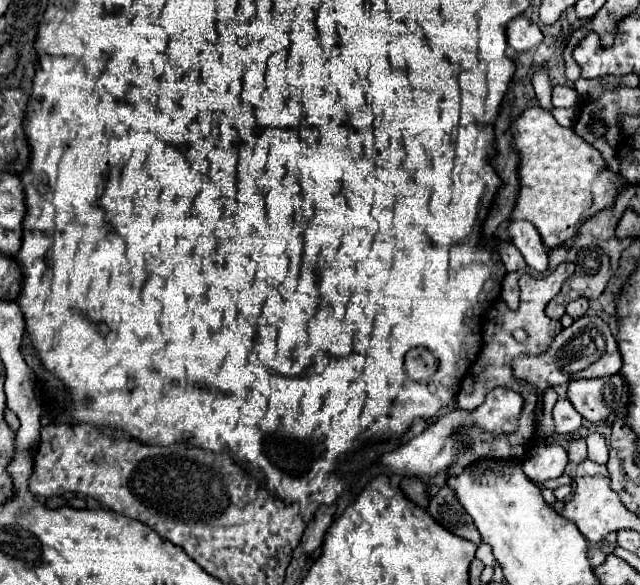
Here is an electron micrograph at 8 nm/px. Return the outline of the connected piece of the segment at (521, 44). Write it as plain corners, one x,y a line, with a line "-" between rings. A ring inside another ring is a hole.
517,16
507,26
507,42
517,52
527,52
543,42
543,34
527,16

